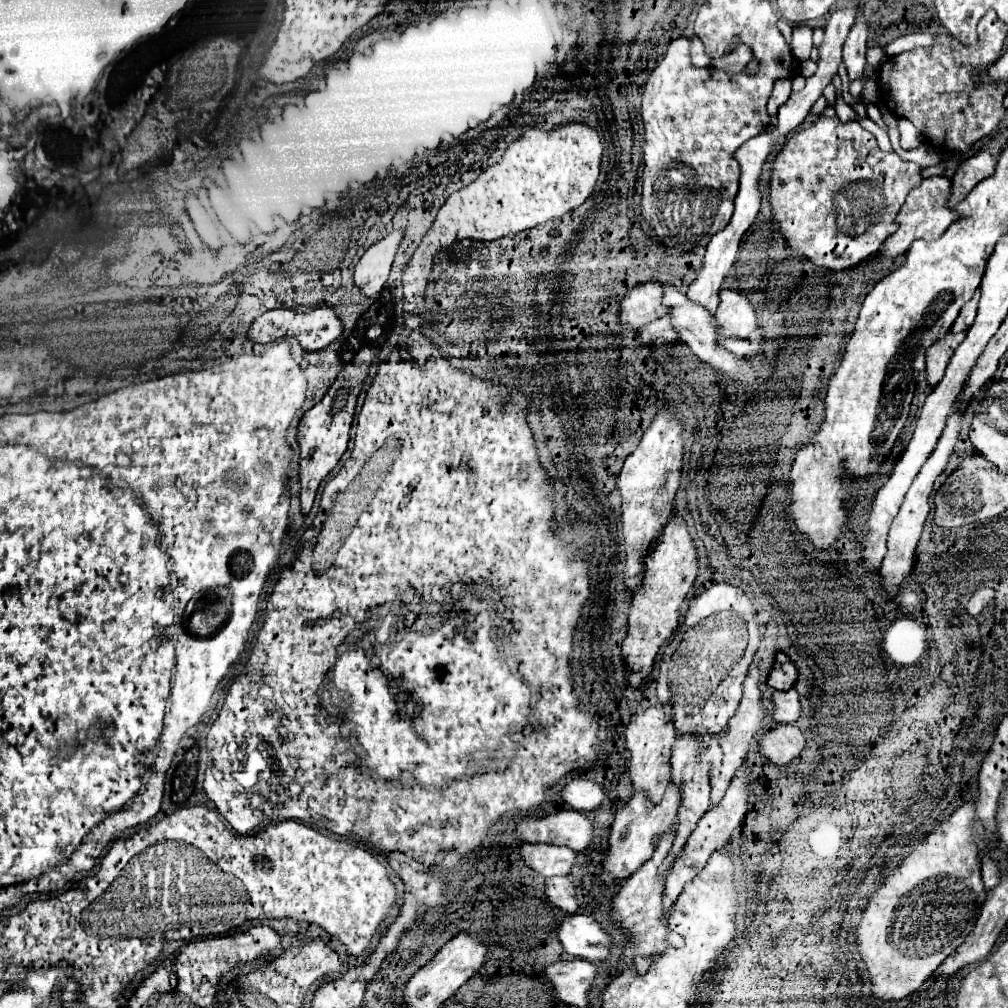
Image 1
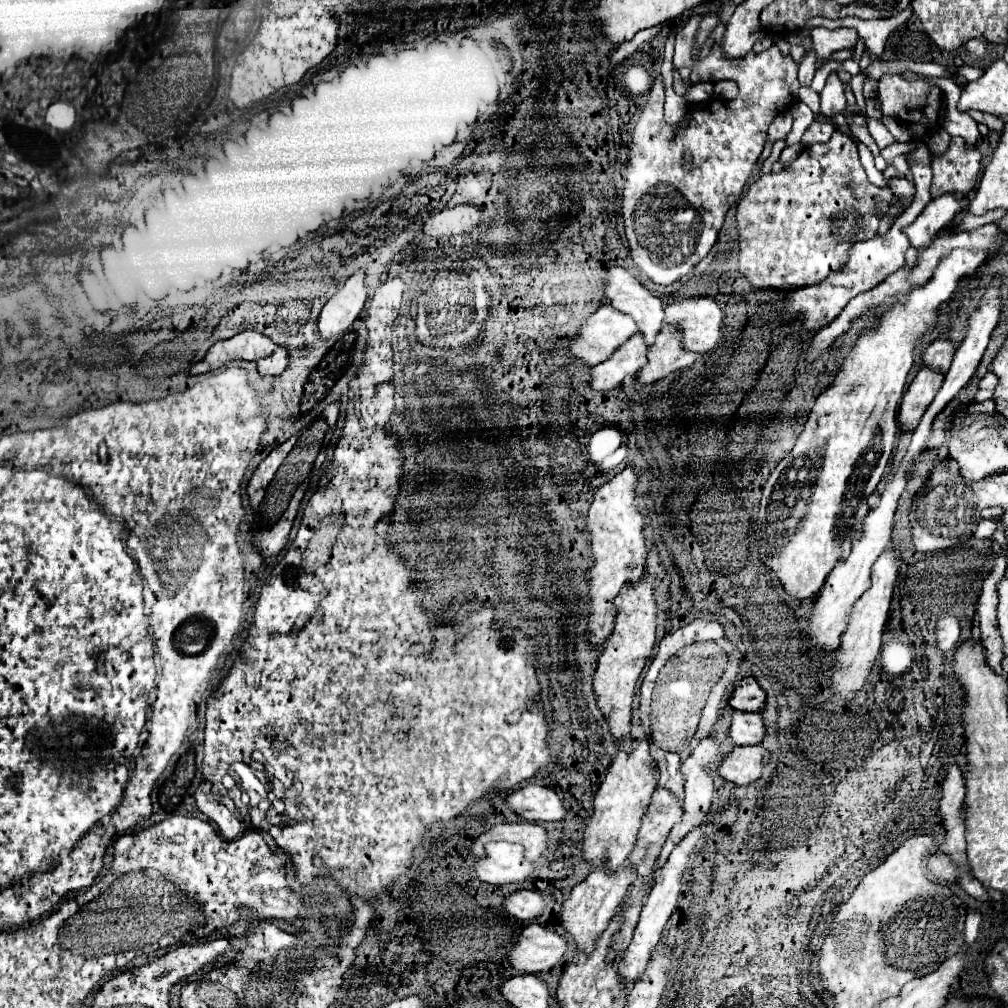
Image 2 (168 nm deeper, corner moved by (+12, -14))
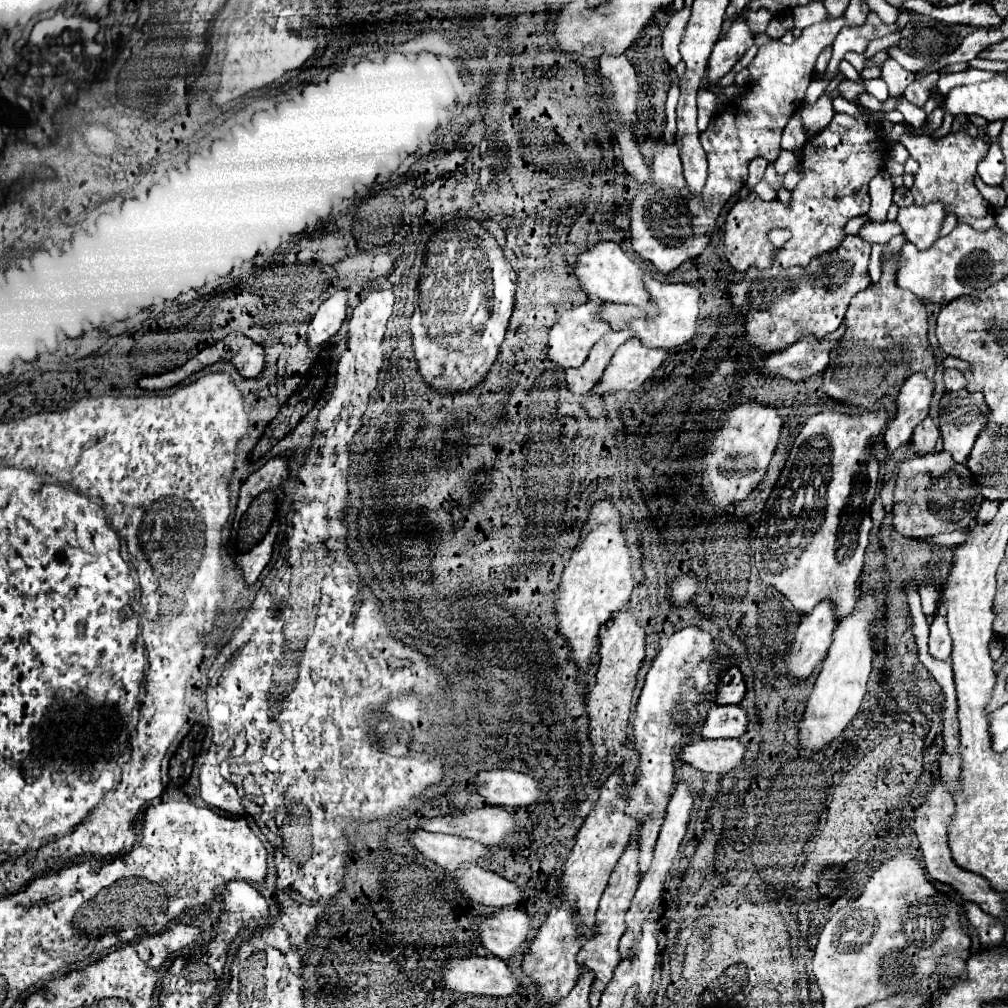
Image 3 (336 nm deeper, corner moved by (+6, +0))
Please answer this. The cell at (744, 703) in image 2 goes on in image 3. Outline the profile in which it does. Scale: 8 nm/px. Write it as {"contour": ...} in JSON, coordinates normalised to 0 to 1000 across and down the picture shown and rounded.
{"contour":[[[724,661],[722,665],[718,665],[714,669],[712,687],[710,687],[708,696],[716,698],[716,700],[718,698],[732,698],[738,692],[738,687],[740,687],[740,679],[738,679],[738,673],[736,673],[732,661]]]}

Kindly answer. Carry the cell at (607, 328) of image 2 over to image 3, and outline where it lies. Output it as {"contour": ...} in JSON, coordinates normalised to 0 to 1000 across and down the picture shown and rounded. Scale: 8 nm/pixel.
{"contour":[[[583,298],[581,302],[560,310],[560,312],[550,319],[550,323],[548,323],[546,329],[544,329],[544,343],[542,343],[542,355],[544,355],[546,359],[550,359],[552,363],[556,363],[556,365],[560,365],[560,367],[562,367],[562,365],[573,365],[573,363],[577,363],[577,359],[583,355],[585,345],[587,345],[601,329],[607,327],[601,319],[597,319],[597,317],[591,315],[589,310],[591,310],[593,302],[595,302],[595,298],[589,298],[589,300]]]}

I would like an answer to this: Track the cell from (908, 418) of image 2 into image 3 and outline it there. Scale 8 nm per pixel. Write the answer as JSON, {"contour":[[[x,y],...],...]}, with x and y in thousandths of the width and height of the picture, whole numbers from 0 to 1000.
{"contour":[[[905,371],[893,385],[889,395],[889,411],[883,415],[877,429],[879,448],[885,450],[895,440],[903,438],[905,427],[921,413],[927,379],[917,371]]]}

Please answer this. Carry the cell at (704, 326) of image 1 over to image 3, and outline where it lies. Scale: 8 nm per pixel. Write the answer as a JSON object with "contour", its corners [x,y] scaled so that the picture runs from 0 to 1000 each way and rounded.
{"contour":[[[595,238],[591,244],[577,250],[569,262],[569,274],[573,276],[577,288],[581,288],[585,296],[599,300],[615,300],[615,302],[629,302],[631,298],[631,304],[649,312],[649,302],[643,298],[643,290],[637,282],[637,274],[639,274],[637,266],[631,260],[627,260],[621,254],[621,250],[617,250],[617,246],[609,240]]]}

